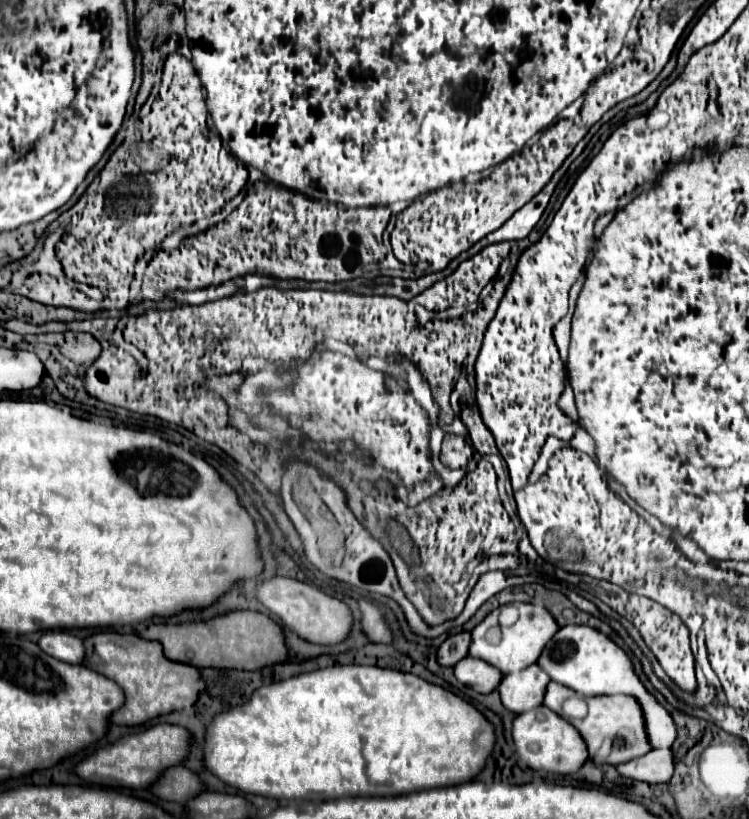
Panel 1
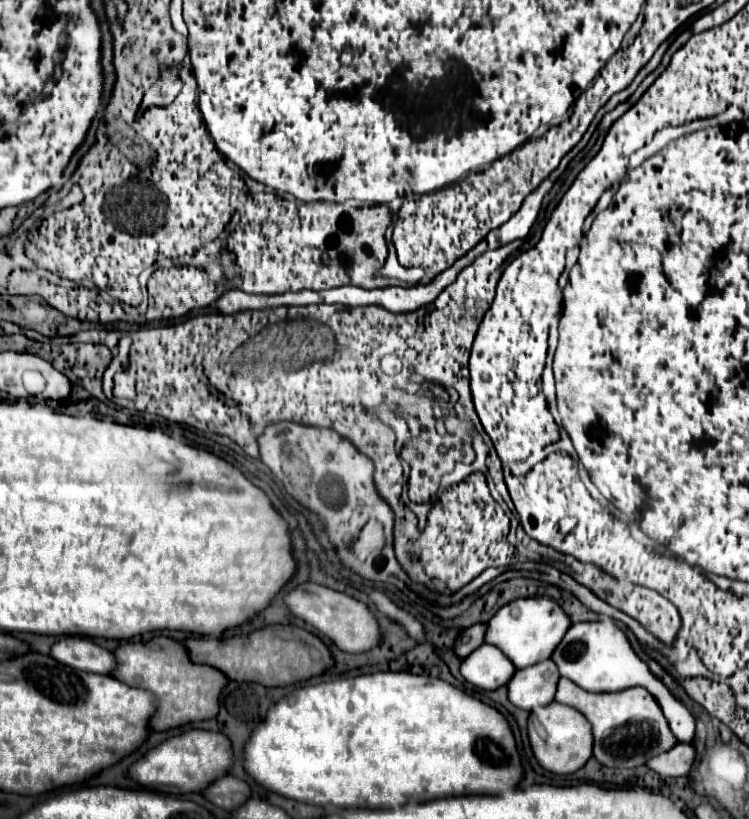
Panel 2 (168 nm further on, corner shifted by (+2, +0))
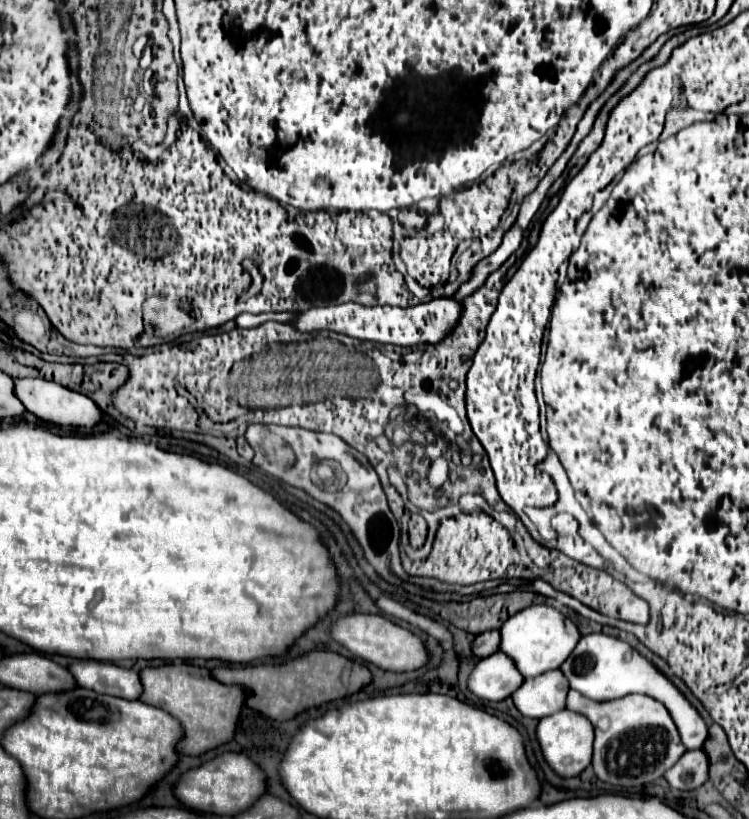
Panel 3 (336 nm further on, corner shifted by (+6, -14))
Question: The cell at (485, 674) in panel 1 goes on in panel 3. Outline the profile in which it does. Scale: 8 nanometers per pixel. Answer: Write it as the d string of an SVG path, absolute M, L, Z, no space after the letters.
M501 651L481 659L467 679L469 691L487 701L503 701L521 687L521 683L523 677L515 663Z

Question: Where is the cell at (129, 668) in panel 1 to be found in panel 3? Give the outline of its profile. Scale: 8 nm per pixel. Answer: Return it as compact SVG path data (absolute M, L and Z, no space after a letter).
M173 661L159 667L145 667L139 671L139 679L143 685L139 701L161 707L181 723L183 737L177 743L179 753L201 755L233 737L239 709L245 701L241 687L223 685L215 681L207 669L189 665L185 661Z

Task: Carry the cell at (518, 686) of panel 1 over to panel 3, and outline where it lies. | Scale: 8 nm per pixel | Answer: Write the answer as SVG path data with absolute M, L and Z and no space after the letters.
M555 669L525 679L525 683L511 697L521 715L531 719L543 719L565 709L567 691L569 683L565 675L559 669Z

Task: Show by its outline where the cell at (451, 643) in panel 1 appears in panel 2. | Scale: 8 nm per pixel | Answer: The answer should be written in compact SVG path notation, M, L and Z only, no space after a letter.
M477 623L473 627L463 629L457 643L455 643L455 653L461 659L471 655L481 643L485 643L485 631L487 631L487 623Z

